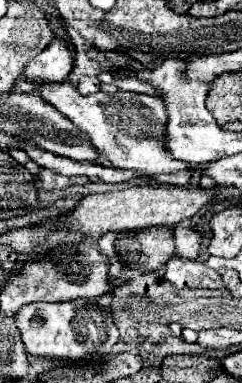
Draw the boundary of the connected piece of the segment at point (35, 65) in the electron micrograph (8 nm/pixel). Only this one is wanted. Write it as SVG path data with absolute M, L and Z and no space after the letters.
M55 38L41 54L37 54L25 68L27 80L43 80L43 82L55 82L65 80L67 74L73 68L73 56L69 50L69 44L61 38Z

